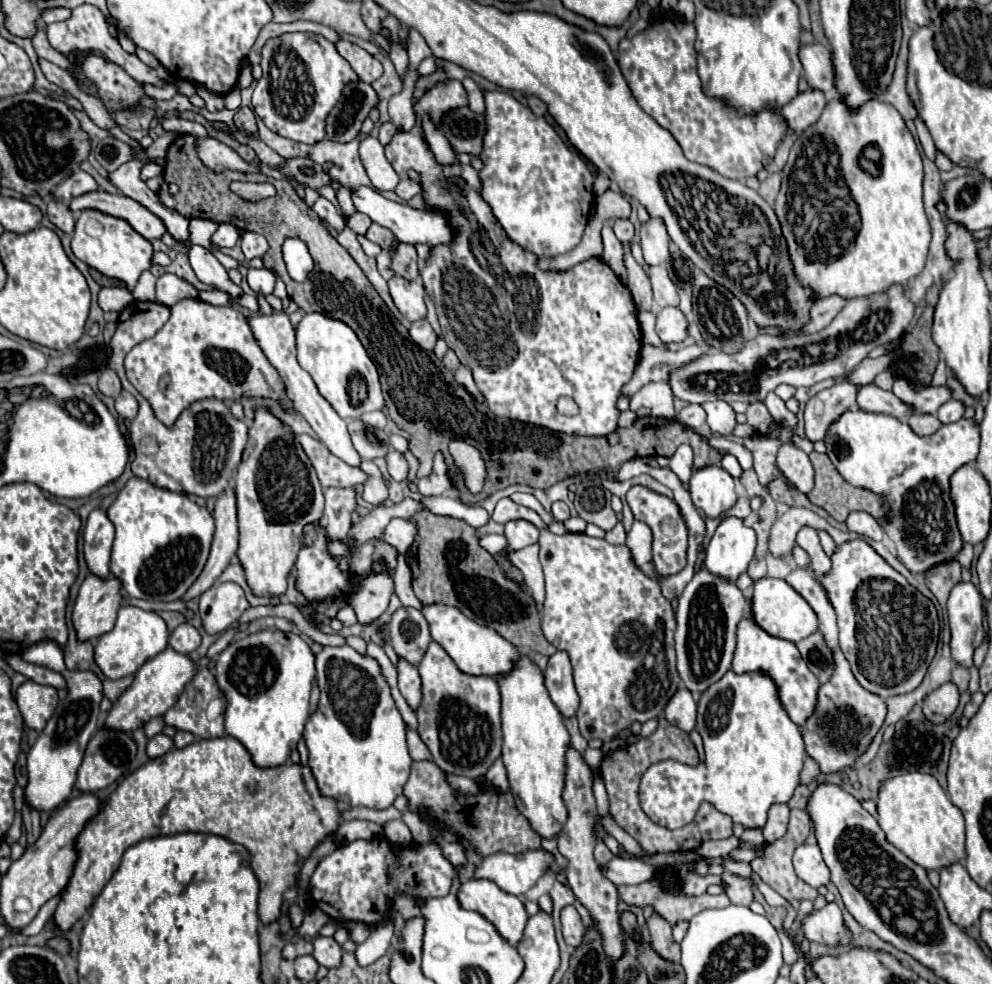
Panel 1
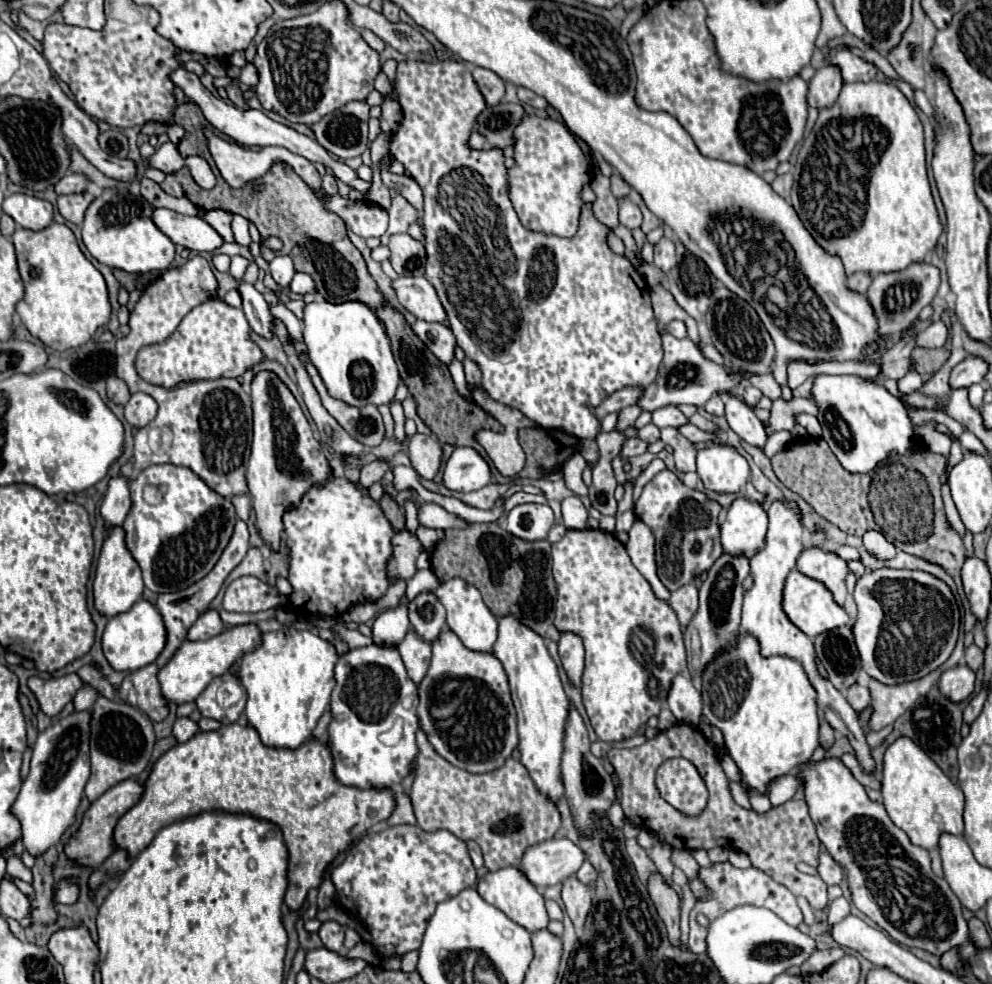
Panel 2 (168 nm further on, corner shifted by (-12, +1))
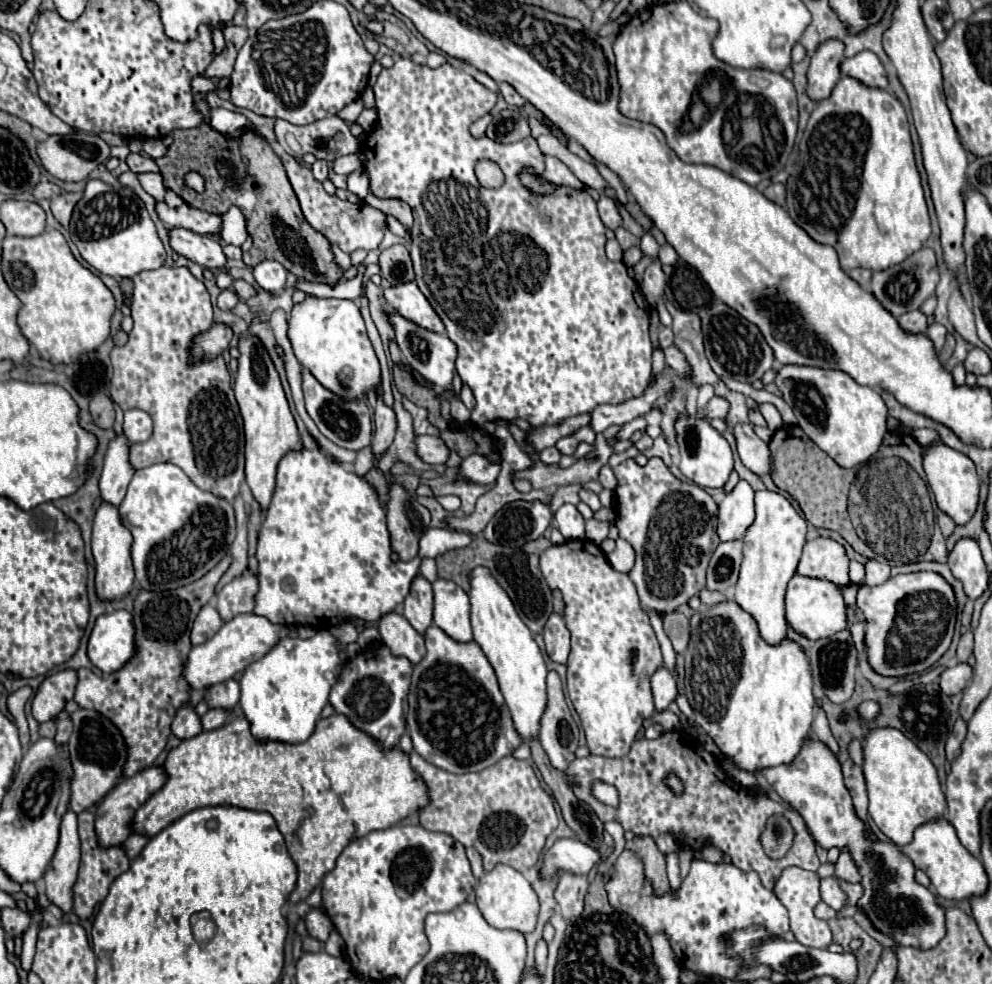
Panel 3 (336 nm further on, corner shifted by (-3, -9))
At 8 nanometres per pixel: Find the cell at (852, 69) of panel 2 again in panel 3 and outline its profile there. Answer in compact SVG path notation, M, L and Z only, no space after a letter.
M869 50L859 52L859 54L853 56L853 58L843 60L841 72L847 74L847 76L853 76L853 78L857 78L857 80L861 80L863 84L873 86L873 88L887 88L887 86L889 86L885 66L883 66L881 60L877 58L877 54L873 54L873 52L869 52Z

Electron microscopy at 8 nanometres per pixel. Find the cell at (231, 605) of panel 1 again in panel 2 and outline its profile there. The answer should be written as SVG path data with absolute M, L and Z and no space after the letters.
M242 576L228 584L224 590L222 606L228 612L246 612L256 614L262 610L278 608L282 604L282 596L270 584L260 582L254 576Z

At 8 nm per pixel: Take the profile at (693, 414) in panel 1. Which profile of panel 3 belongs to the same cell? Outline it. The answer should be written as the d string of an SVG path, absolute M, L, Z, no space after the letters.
M713 396L705 406L705 414L709 418L725 418L729 412L729 402L723 396Z

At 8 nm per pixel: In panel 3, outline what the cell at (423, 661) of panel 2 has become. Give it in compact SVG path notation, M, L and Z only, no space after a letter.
M389 612L379 620L381 640L391 648L393 654L403 654L411 660L411 664L419 662L425 654L423 636L407 622L407 618L399 612Z

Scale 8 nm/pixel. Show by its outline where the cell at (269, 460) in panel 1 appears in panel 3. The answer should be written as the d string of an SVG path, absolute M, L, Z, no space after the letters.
M253 334L239 336L239 354L241 356L233 390L245 424L245 476L255 500L261 504L261 508L267 508L267 502L271 502L271 494L275 490L275 470L279 458L283 458L287 450L299 450L299 446L303 444L293 414L289 410L289 402L285 398L279 374L261 340Z

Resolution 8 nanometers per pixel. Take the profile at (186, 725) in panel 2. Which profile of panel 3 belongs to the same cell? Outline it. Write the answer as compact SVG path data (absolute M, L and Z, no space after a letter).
M191 704L189 706L181 706L177 710L177 714L175 714L171 730L181 740L197 736L203 730L203 726L201 726L201 716L195 712L195 706L191 706Z

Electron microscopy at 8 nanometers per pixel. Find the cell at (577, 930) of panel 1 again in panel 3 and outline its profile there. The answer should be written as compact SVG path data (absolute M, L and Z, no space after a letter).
M565 872L559 880L559 886L555 890L555 900L559 904L559 912L565 918L579 918L583 912L583 898L587 894L589 880L587 876L577 876L571 872Z

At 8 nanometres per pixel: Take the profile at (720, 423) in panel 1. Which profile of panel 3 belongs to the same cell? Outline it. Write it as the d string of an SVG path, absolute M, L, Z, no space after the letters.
M737 424L735 426L737 438L737 452L741 462L755 474L771 474L773 472L773 458L769 446L753 432L751 424Z

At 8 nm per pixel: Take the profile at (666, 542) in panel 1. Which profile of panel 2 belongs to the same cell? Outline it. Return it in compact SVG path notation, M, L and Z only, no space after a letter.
M662 470L644 486L634 504L634 514L646 522L656 536L658 576L670 592L692 582L722 556L720 528L716 522L718 512L720 506L716 502L708 500L702 492L684 486L674 472Z

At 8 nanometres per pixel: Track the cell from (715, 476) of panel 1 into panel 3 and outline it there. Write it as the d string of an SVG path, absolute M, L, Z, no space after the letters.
M679 414L675 420L677 432L677 446L681 454L679 470L691 482L699 484L701 488L723 488L733 470L733 452L729 442L711 426L709 418L697 418L693 414Z

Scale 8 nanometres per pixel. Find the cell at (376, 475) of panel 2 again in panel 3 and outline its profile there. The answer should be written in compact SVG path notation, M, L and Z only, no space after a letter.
M381 384L377 386L375 394L377 394L377 406L375 406L373 450L375 450L377 456L383 456L387 452L387 448L391 446L391 442L393 442L397 420L395 420L395 412L383 402L383 388L381 388Z

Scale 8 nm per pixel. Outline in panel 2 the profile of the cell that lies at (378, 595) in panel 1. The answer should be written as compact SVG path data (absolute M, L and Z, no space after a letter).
M396 532L392 538L392 558L388 560L386 566L386 574L390 584L394 584L396 580L410 580L416 574L416 558L420 554L420 542L408 532Z

